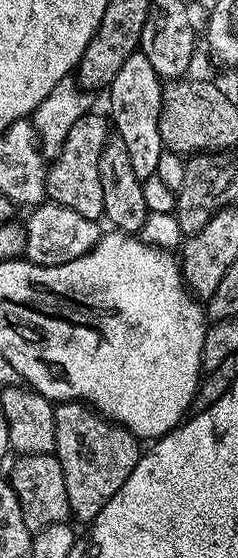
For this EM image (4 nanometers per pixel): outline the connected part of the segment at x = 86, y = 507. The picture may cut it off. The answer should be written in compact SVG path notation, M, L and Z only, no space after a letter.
M61 401L55 406L54 456L62 467L62 479L66 479L68 512L73 518L90 523L118 495L122 483L130 479L130 471L138 463L142 452L141 442L116 422L103 417L90 405L82 401Z

